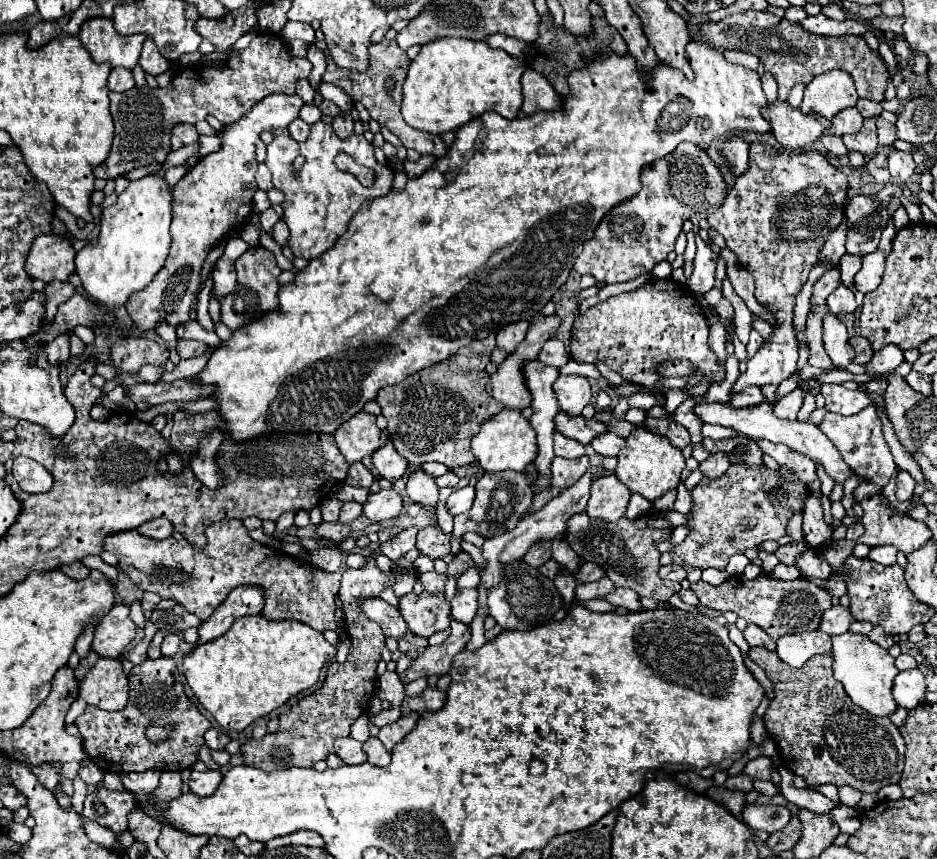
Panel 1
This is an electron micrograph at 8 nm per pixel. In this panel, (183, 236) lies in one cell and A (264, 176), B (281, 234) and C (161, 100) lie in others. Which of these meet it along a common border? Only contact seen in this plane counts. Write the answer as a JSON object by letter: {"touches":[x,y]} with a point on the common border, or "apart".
{"A":{"touches":[255,176]},"B":"apart","C":{"touches":[257,101]}}

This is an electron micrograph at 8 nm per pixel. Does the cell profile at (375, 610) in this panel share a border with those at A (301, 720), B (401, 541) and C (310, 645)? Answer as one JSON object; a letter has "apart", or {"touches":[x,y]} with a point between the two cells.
{"A":{"touches":[369,617]},"B":"apart","C":"apart"}

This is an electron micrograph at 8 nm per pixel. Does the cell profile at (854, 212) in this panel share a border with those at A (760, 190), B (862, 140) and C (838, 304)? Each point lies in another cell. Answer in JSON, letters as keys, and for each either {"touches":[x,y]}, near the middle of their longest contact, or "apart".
{"A":{"touches":[844,208]},"B":"apart","C":"apart"}

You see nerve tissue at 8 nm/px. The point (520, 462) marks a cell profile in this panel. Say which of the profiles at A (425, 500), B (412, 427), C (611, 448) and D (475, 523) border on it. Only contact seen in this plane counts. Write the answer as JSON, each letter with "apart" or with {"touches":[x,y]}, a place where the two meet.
{"A":"apart","B":{"touches":[478,432]},"C":"apart","D":{"touches":[505,470]}}

